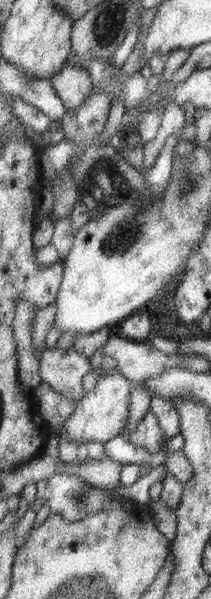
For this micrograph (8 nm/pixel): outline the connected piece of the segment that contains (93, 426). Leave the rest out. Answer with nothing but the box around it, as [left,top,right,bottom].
[60,366,134,442]

